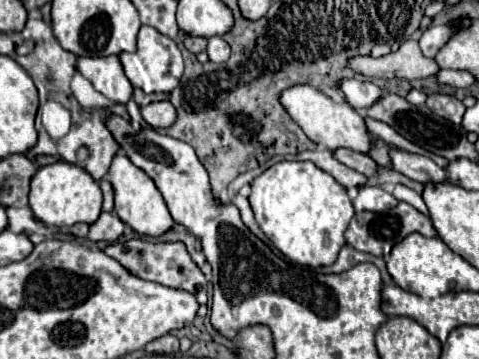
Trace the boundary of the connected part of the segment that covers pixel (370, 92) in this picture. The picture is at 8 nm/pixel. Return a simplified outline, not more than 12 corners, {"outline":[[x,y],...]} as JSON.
{"outline":[[343,78],[345,100],[355,110],[371,106],[383,94],[369,80]]}

